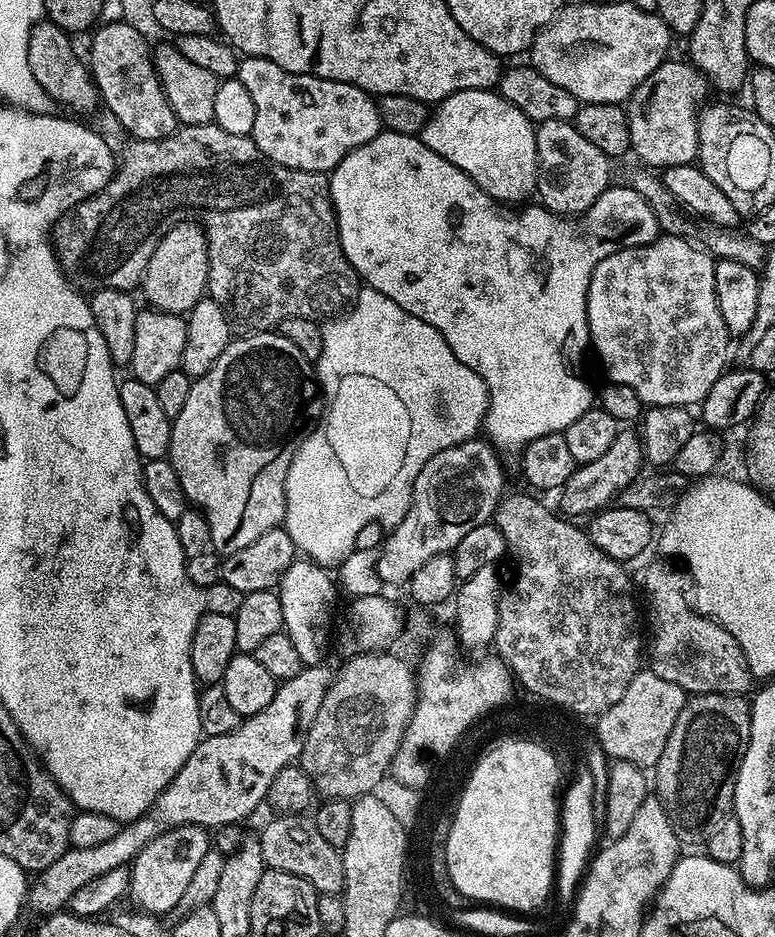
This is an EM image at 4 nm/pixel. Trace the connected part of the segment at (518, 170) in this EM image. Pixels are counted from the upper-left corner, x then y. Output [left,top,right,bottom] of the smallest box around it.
[418,88,540,206]

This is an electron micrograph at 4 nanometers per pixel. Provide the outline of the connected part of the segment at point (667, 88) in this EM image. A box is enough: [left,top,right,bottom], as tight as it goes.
[626,58,710,170]

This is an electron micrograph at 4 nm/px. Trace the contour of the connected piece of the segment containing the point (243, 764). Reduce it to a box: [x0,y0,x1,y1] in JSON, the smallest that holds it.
[27,662,334,917]

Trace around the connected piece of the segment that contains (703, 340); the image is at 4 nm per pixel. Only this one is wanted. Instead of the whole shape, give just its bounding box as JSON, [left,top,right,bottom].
[586,234,730,406]

